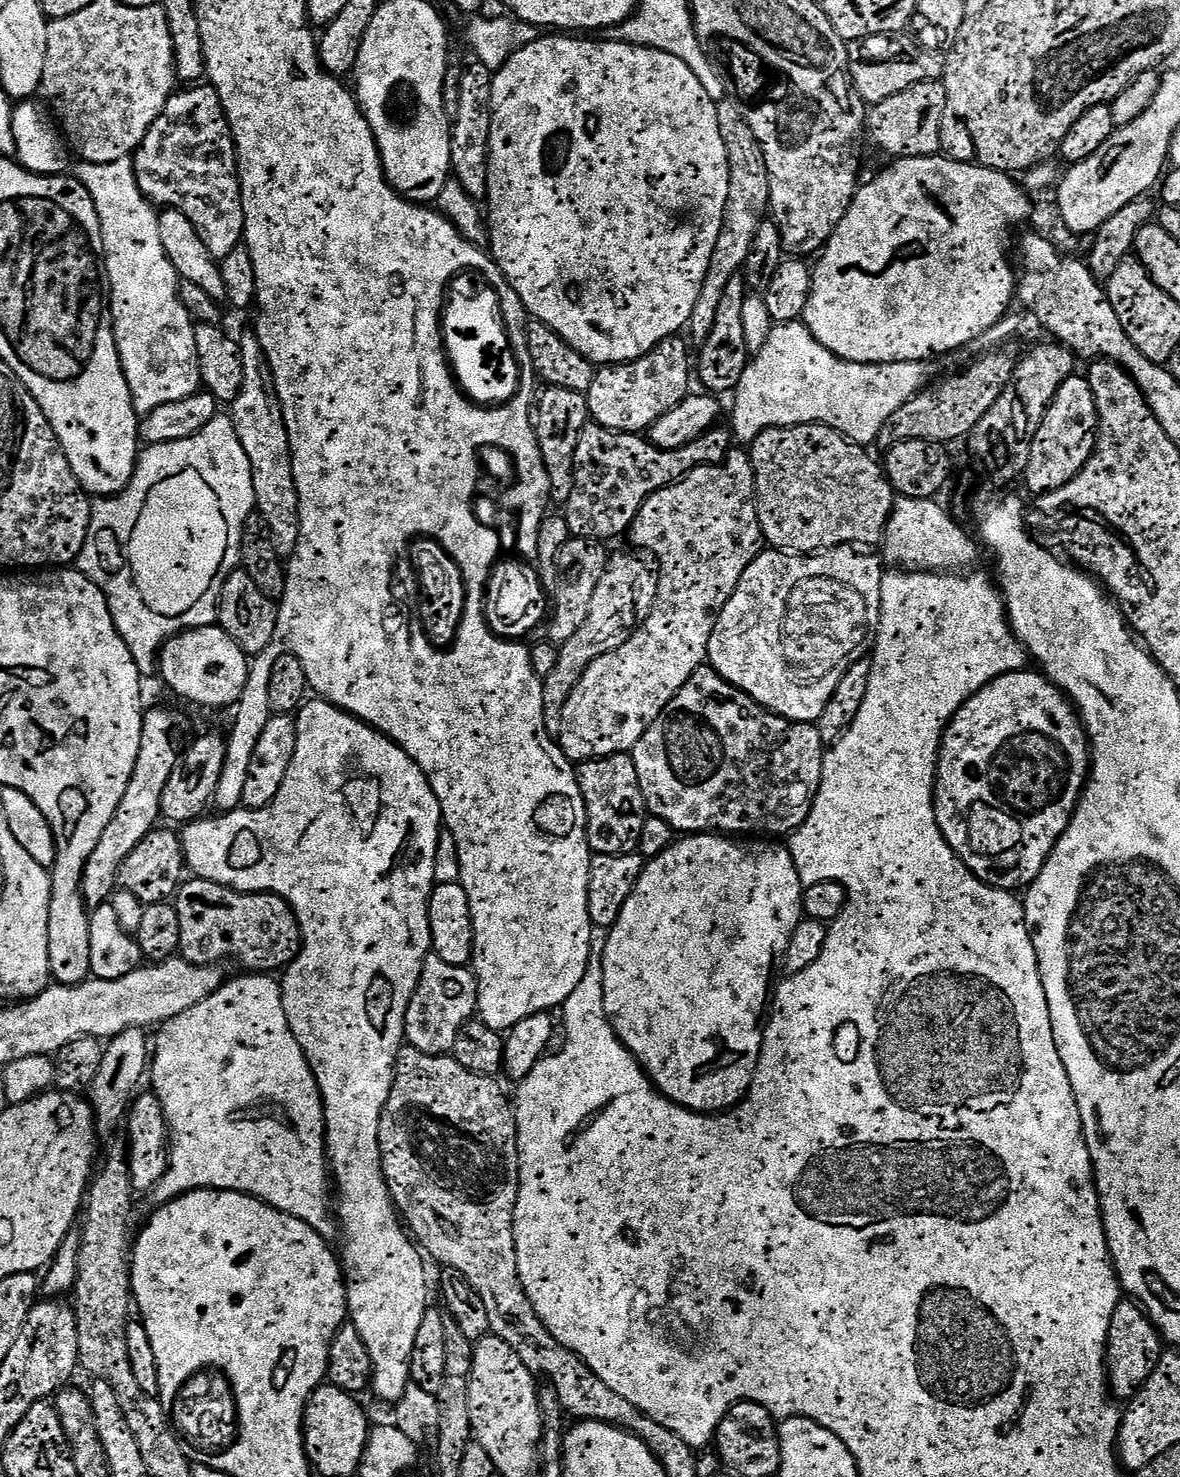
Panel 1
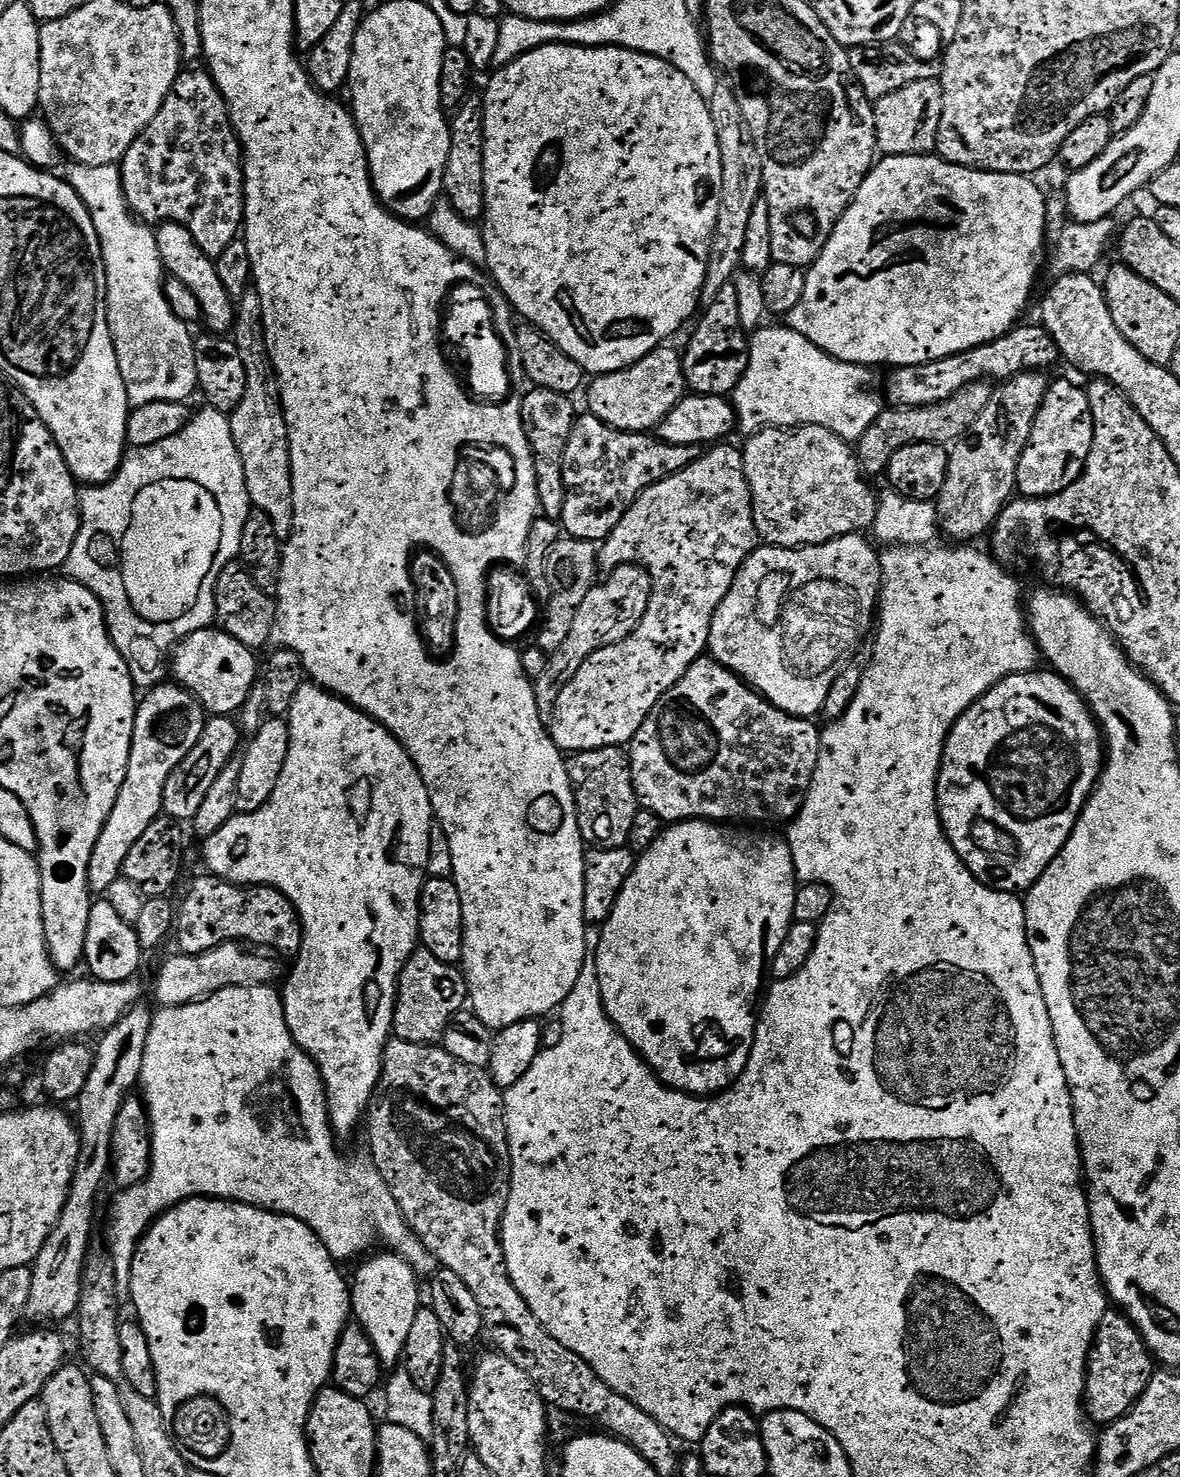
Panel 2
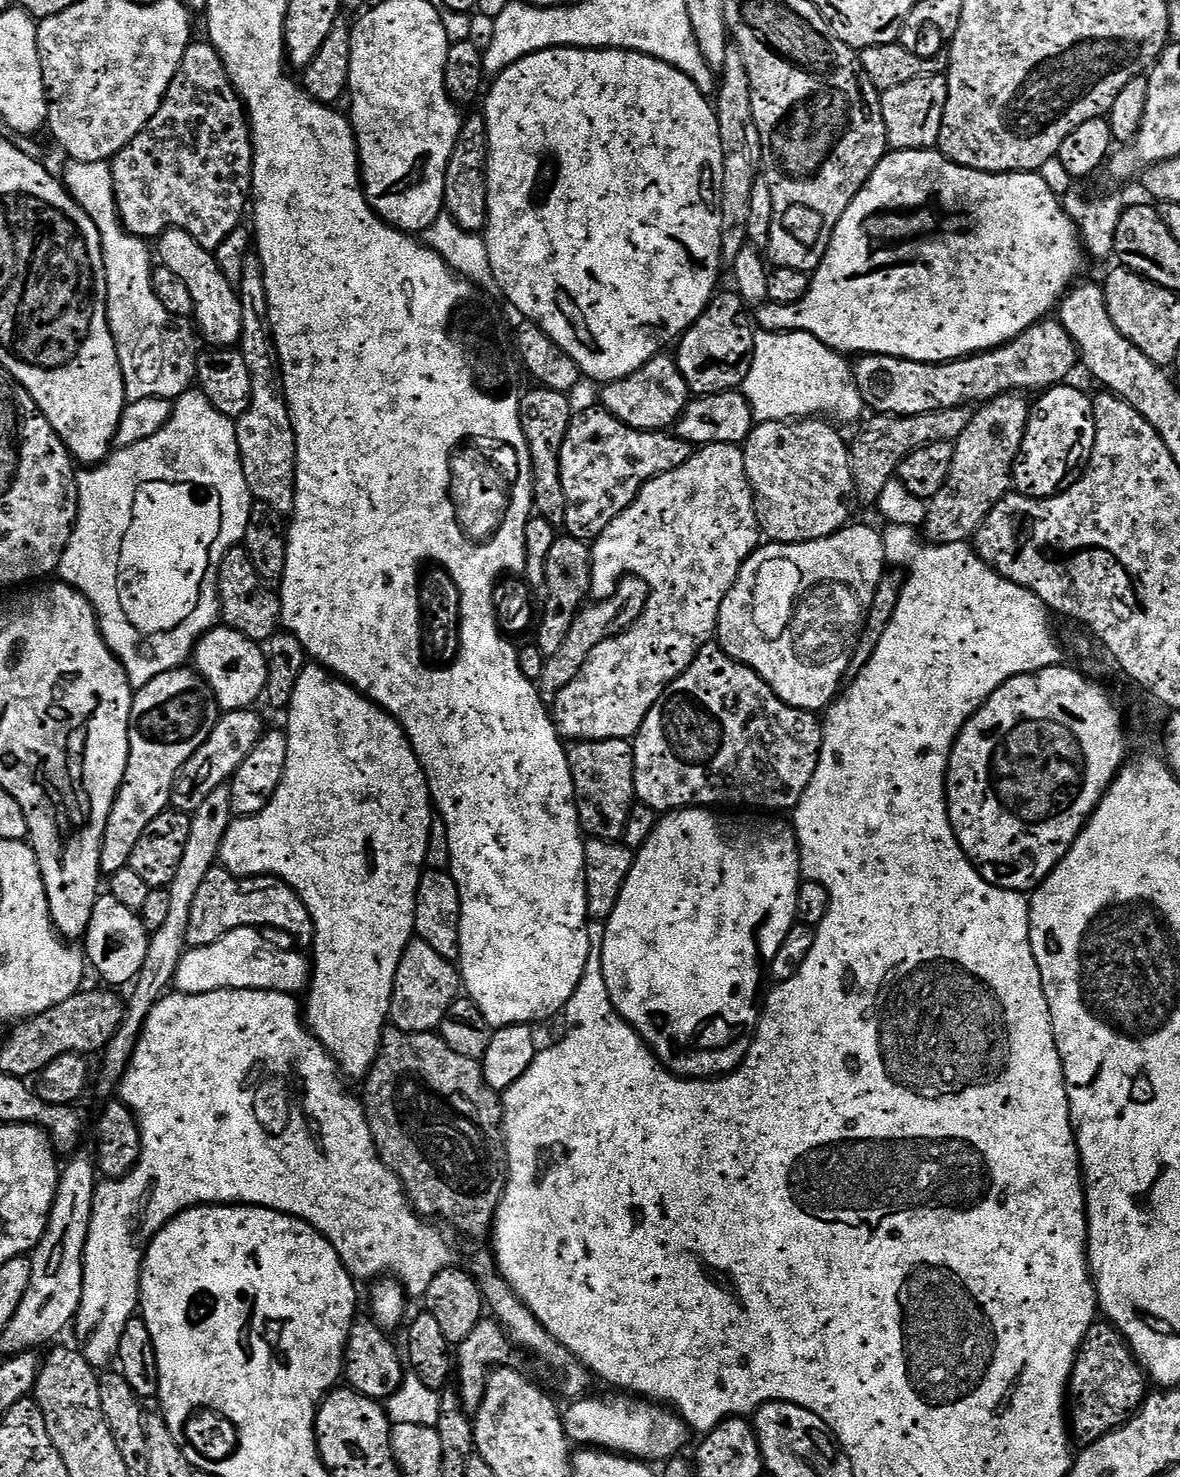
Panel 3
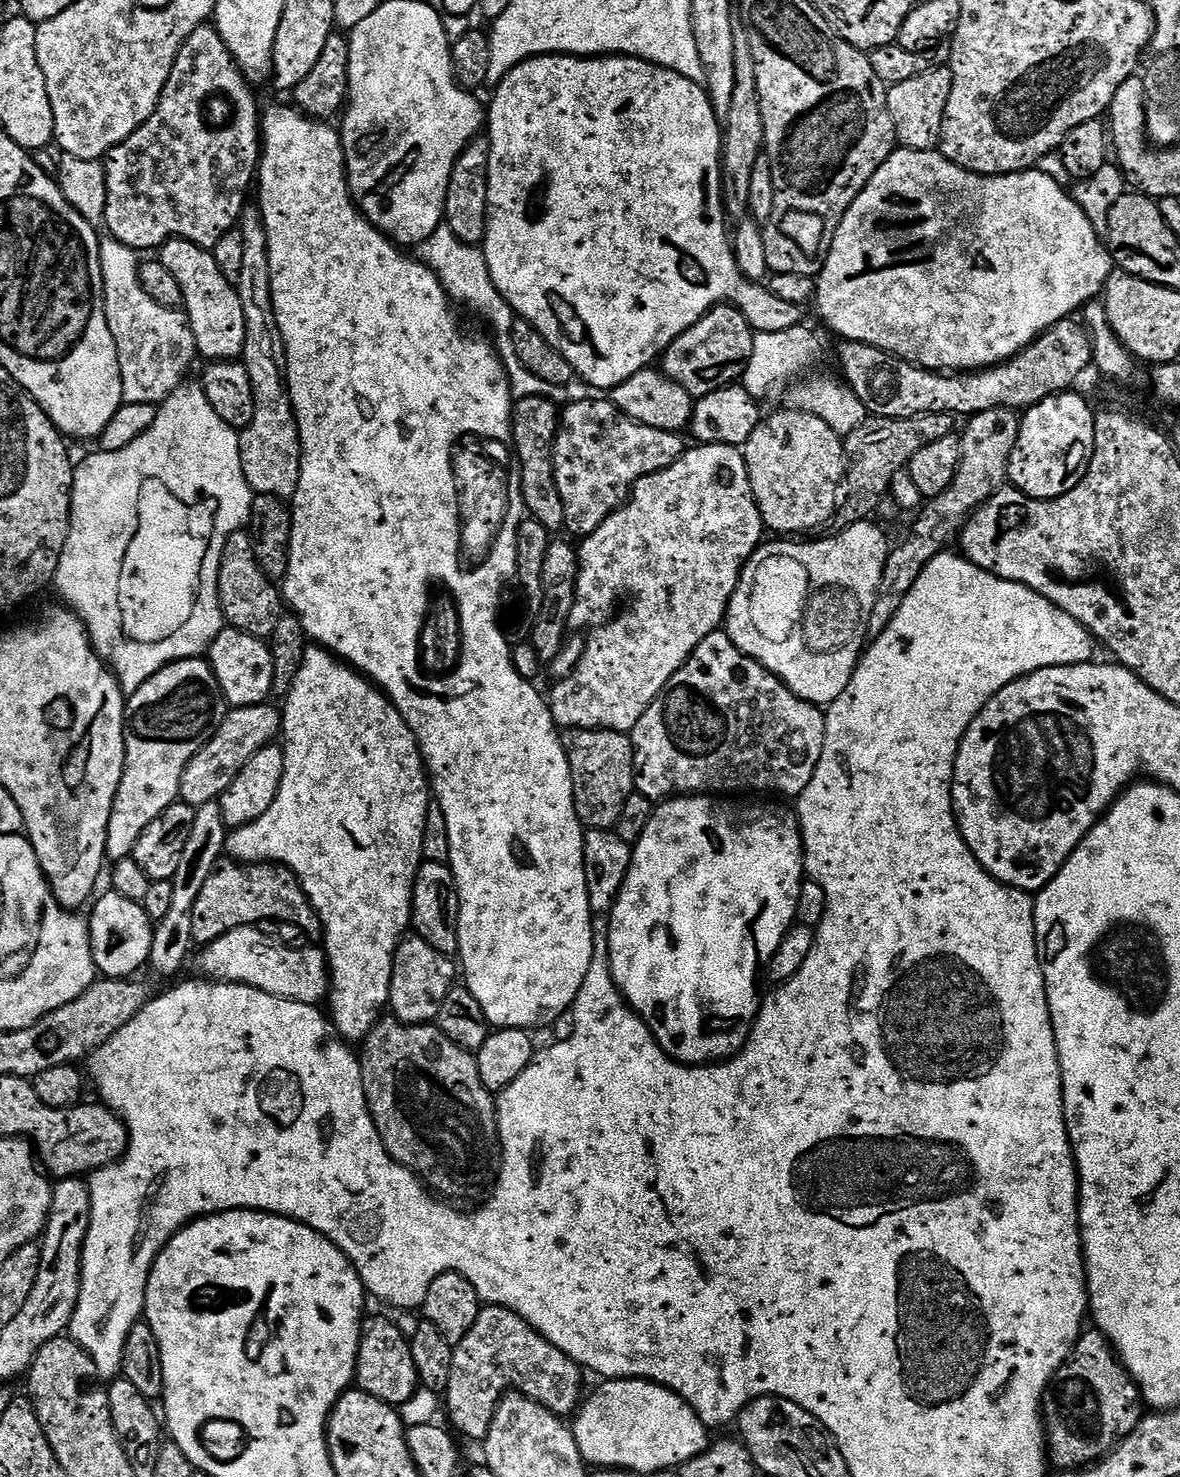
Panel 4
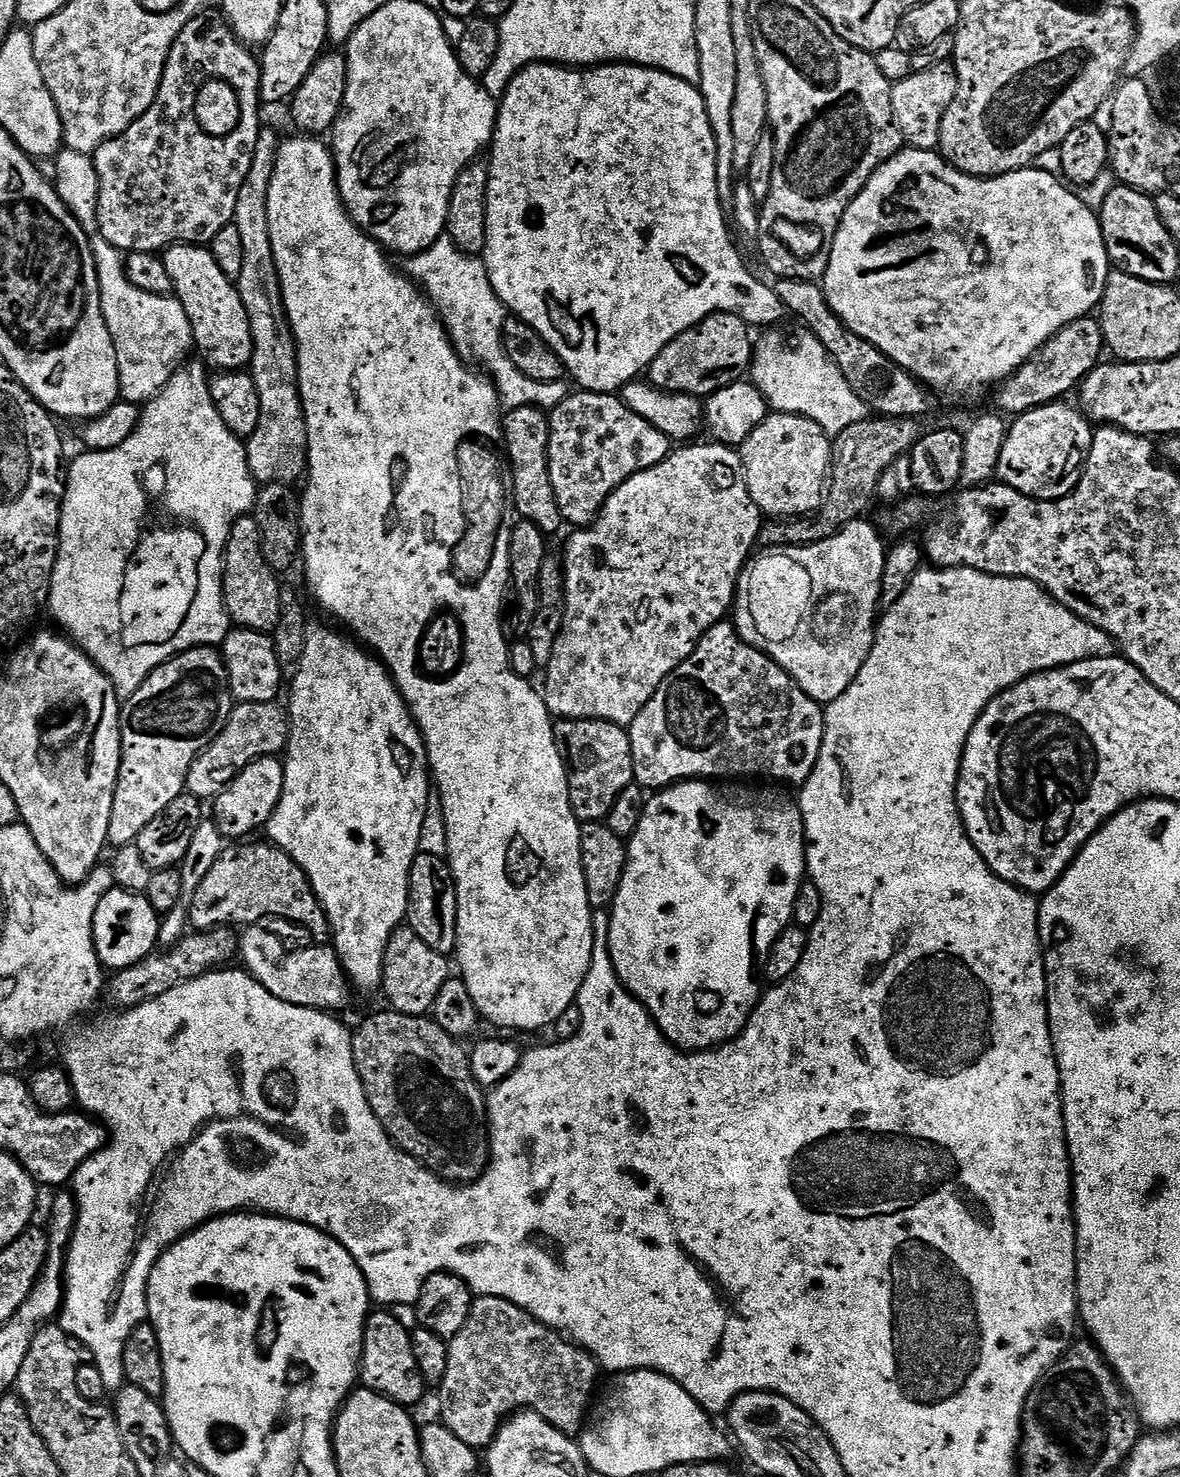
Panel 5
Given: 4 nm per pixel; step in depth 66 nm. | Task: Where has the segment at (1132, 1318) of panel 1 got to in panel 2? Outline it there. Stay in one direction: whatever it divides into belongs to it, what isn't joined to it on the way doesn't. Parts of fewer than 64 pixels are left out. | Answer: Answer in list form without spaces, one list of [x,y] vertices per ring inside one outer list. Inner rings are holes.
[[[1119,1310],[1105,1312],[1096,1336],[1092,1339],[1092,1348],[1088,1352],[1088,1376],[1084,1380],[1084,1410],[1089,1421],[1096,1426],[1107,1426],[1132,1411],[1132,1405],[1138,1402],[1138,1398],[1142,1398],[1146,1386],[1152,1380],[1152,1364],[1154,1365],[1154,1357],[1148,1350],[1148,1343],[1132,1325],[1132,1321]]]

